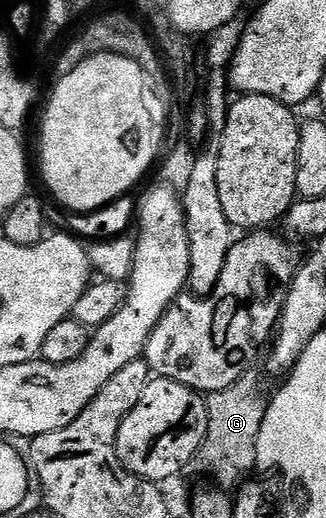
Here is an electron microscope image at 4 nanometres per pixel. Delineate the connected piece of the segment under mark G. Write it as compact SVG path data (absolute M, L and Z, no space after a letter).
M252 370L246 374L246 376L243 376L242 379L237 381L233 386L226 387L225 390L221 391L213 391L211 393L208 393L206 395L206 401L207 401L207 413L209 414L209 426L206 427L206 436L205 436L205 442L203 443L202 449L201 449L201 458L204 459L208 466L211 468L214 476L217 478L215 480L216 485L220 487L223 491L236 491L240 484L246 479L251 473L249 473L252 469L256 469L256 458L257 458L257 438L260 437L260 430L261 430L261 424L264 422L265 414L267 413L267 405L269 403L268 397L265 395L261 395L261 378L257 374L258 371Z

